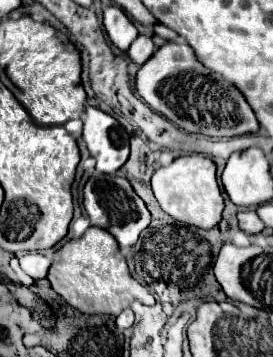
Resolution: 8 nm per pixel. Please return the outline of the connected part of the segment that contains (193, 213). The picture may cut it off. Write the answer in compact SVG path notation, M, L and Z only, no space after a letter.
M198 153L178 157L170 165L160 167L152 175L152 191L160 207L170 217L200 229L210 229L218 225L224 211L224 199L216 181L216 163L210 157L204 157Z

